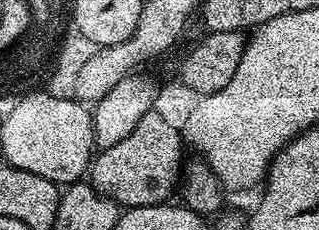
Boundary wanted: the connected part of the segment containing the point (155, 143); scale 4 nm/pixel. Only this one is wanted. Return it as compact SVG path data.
M149 110L144 120L140 120L140 124L120 140L120 144L112 144L112 148L101 151L91 161L88 181L105 198L111 198L122 208L169 203L170 193L179 189L184 174L182 146L184 150L180 130L168 124L155 110Z

